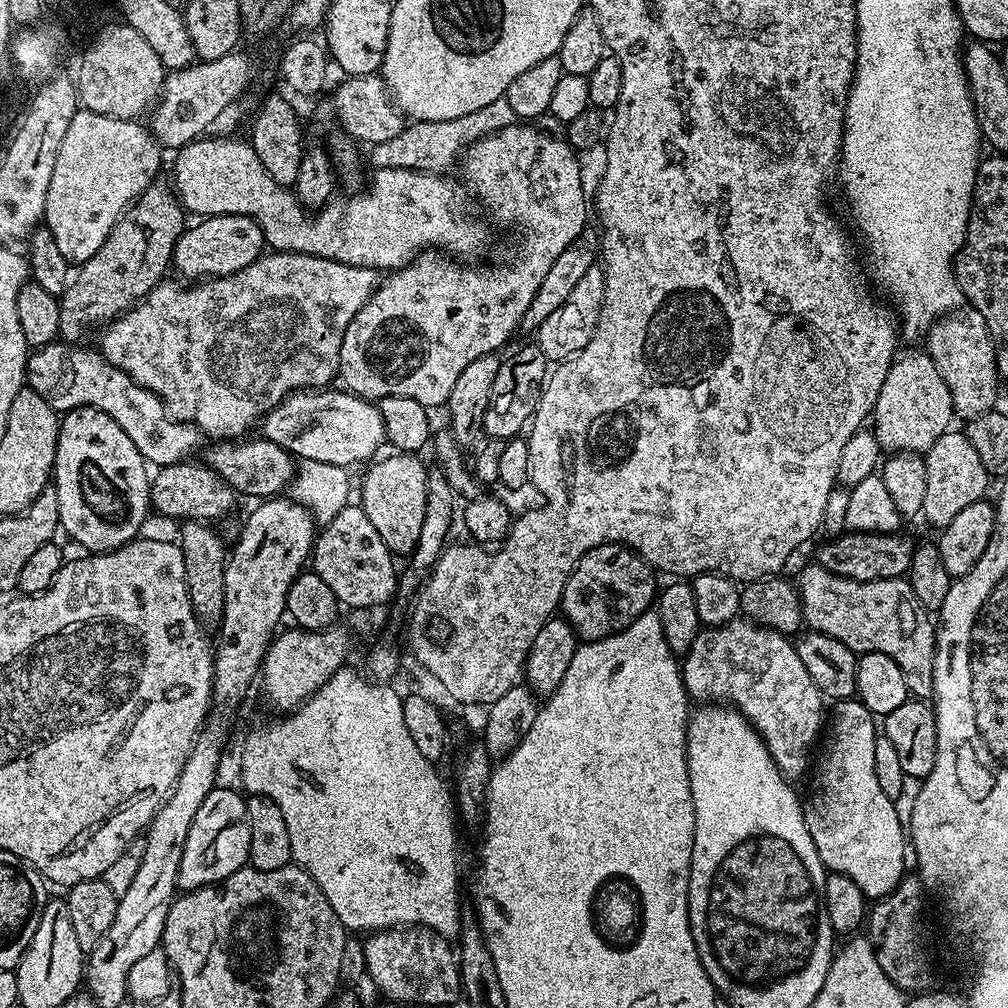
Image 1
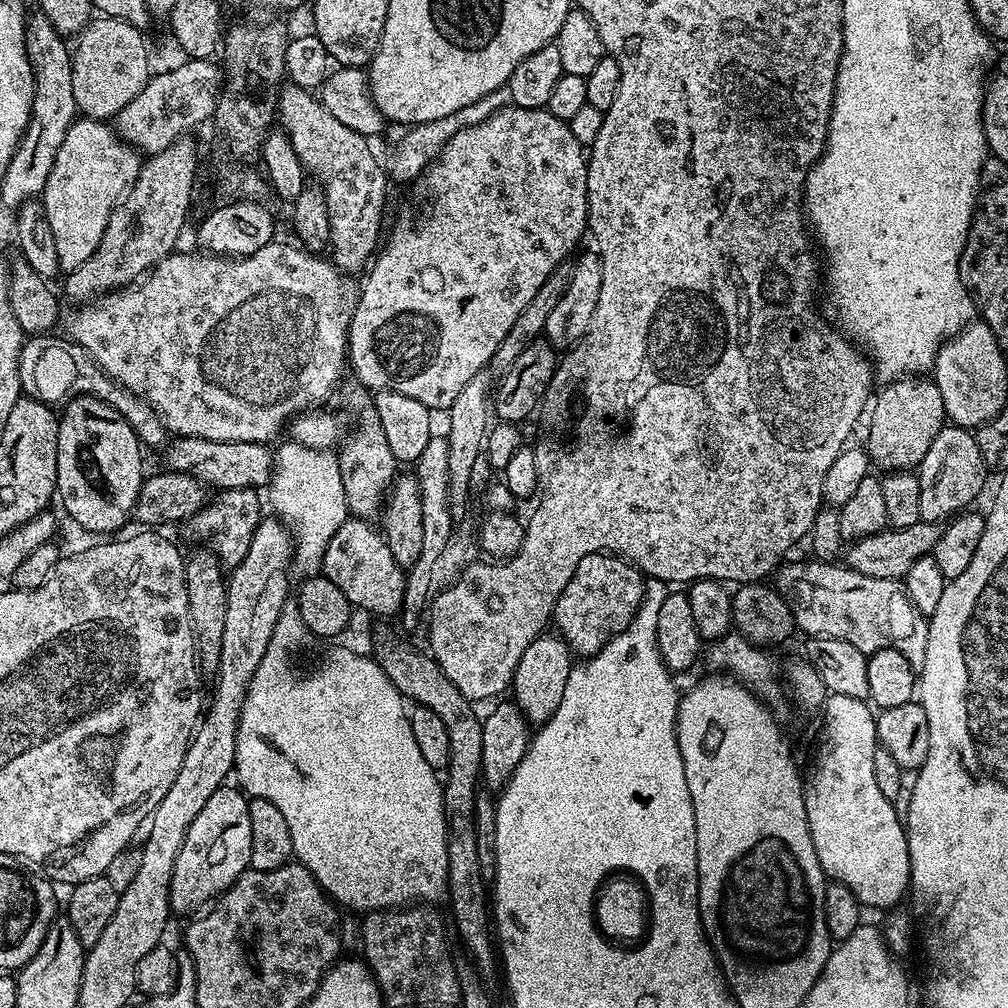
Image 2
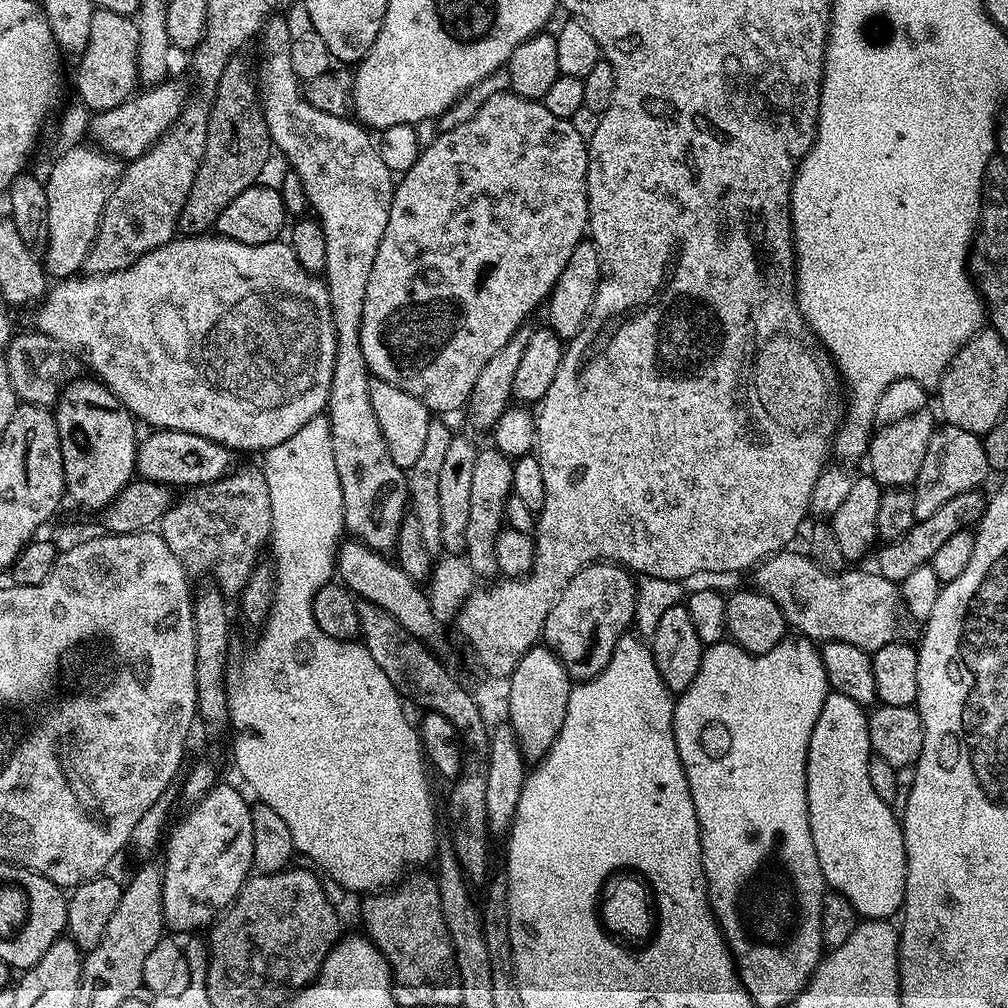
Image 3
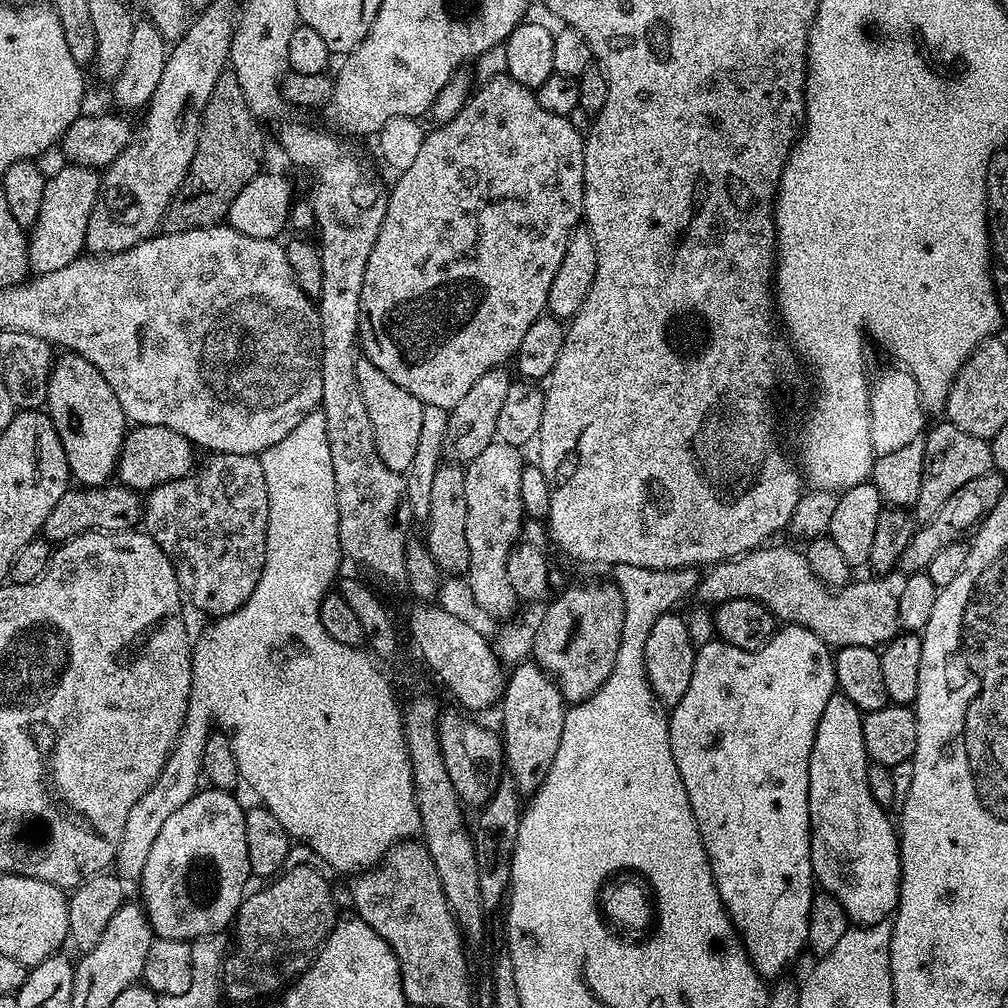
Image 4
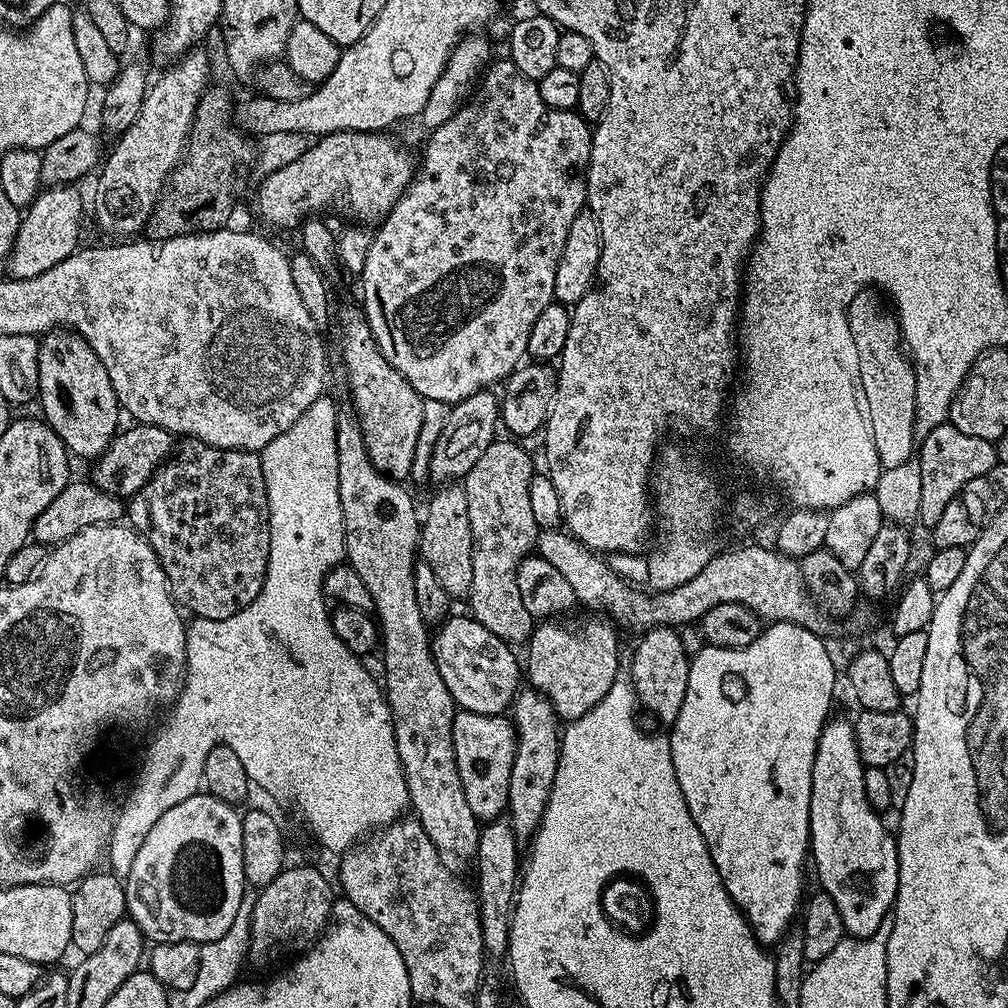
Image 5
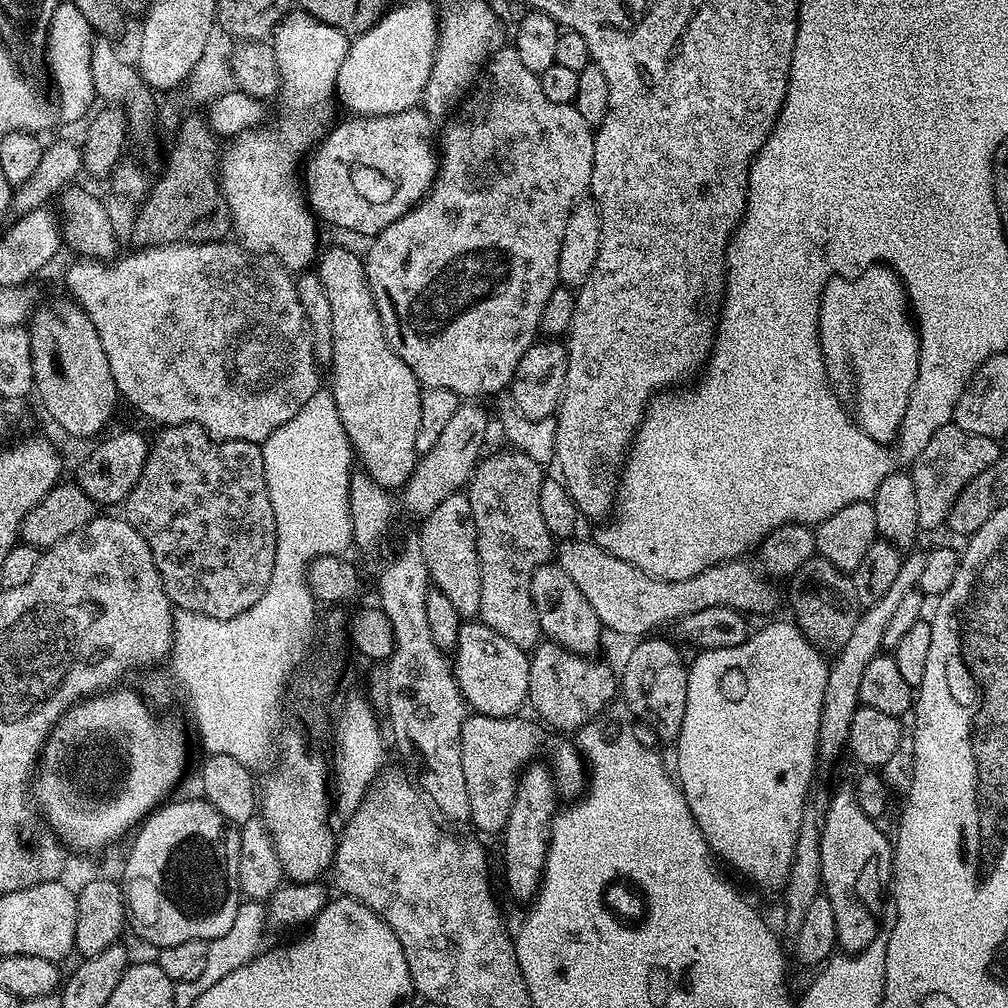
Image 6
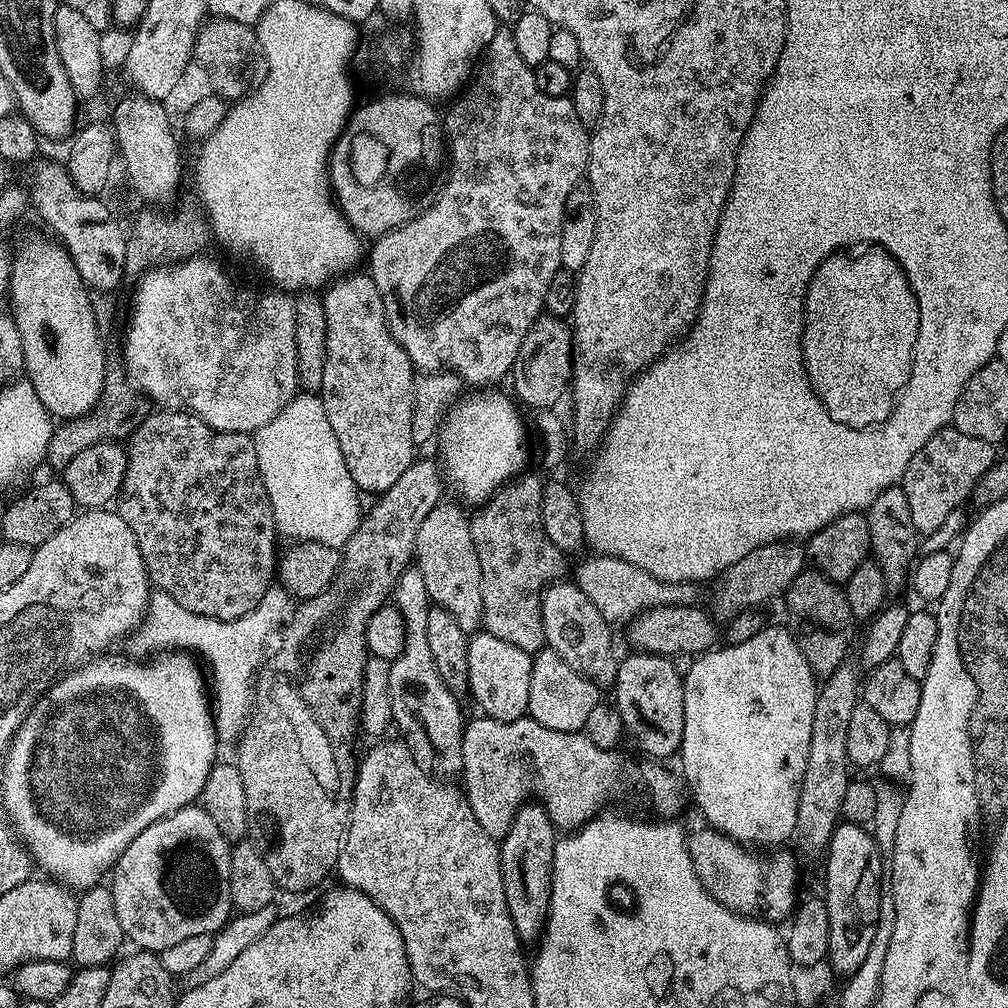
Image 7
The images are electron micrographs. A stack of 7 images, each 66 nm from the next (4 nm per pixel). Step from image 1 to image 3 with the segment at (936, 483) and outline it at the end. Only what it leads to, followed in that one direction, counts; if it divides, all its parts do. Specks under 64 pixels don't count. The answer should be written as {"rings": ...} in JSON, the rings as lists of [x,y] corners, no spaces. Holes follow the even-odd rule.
{"rings":[[[945,423],[943,427],[933,431],[926,458],[922,458],[922,470],[918,470],[914,485],[914,514],[917,521],[929,518],[950,498],[964,491],[979,489],[980,483],[990,476],[983,439],[975,432],[962,430],[950,423]]]}

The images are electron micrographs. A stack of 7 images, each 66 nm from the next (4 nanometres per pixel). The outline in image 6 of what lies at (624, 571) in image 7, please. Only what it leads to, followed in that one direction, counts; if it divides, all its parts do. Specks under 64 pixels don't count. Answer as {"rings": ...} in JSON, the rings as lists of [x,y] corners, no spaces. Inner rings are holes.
{"rings":[[[568,538],[557,545],[556,563],[594,607],[601,625],[622,636],[643,637],[660,624],[673,623],[697,610],[710,610],[710,606],[737,608],[739,612],[755,617],[772,612],[782,604],[781,589],[779,592],[771,584],[773,581],[759,563],[751,564],[748,558],[723,560],[721,564],[702,570],[702,574],[694,574],[694,578],[660,580],[610,554],[591,539],[576,539]]]}

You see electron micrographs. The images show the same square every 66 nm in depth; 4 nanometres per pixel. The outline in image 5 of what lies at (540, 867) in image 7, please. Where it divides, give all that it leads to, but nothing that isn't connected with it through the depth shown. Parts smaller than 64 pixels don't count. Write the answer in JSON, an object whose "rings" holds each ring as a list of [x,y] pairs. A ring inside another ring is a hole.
{"rings":[[[531,686],[521,687],[517,692],[515,700],[512,701],[510,719],[516,725],[516,753],[514,766],[510,770],[506,812],[516,839],[528,842],[540,829],[544,811],[550,802],[560,761],[562,721],[557,716],[554,706],[550,706],[548,699]]]}

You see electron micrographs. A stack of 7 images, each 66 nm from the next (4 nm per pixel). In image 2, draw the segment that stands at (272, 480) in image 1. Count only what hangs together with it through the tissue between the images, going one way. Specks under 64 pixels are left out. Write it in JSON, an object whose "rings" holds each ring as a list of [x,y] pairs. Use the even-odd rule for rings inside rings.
{"rings":[[[176,436],[163,445],[163,467],[181,472],[212,490],[225,488],[263,489],[272,479],[273,449],[258,442],[214,442],[210,438]]]}

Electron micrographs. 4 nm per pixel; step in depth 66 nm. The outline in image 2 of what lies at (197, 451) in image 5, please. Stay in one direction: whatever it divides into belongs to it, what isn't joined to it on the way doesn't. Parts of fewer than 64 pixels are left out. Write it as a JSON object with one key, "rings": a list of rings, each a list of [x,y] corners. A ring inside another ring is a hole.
{"rings":[[[225,488],[217,491],[216,496],[207,501],[190,519],[183,521],[184,536],[193,540],[193,545],[209,548],[220,559],[225,569],[231,570],[242,562],[246,550],[250,548],[250,538],[254,538],[254,530],[259,526],[261,493],[255,488]]]}

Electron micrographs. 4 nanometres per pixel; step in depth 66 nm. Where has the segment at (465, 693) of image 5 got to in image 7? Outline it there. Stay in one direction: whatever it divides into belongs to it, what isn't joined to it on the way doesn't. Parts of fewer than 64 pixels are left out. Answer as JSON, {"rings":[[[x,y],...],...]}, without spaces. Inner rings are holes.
{"rings":[[[486,630],[473,635],[468,642],[468,671],[470,694],[473,695],[485,717],[494,720],[519,720],[528,711],[530,702],[530,674],[532,656],[502,638],[494,638]]]}

